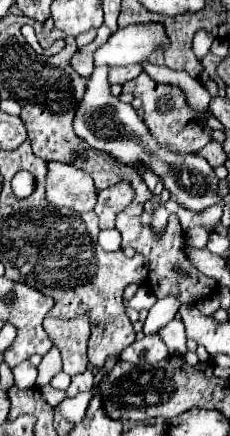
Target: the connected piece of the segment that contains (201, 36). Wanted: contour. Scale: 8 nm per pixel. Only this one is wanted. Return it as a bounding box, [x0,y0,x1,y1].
[193,32,213,62]

